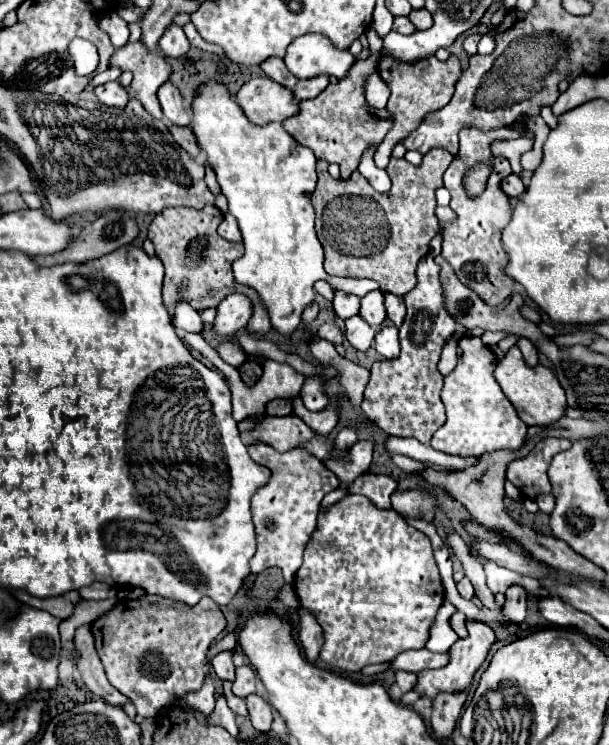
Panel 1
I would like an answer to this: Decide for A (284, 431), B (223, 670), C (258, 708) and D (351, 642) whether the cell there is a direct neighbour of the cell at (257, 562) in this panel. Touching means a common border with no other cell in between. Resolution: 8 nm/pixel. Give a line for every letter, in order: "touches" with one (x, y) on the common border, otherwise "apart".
A: touches (274, 447)
B: apart
C: apart
D: touches (305, 545)

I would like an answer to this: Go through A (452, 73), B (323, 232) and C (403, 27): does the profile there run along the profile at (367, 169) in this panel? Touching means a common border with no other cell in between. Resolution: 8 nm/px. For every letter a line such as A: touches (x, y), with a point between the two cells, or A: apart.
A: touches (375, 162)
B: touches (372, 185)
C: apart

